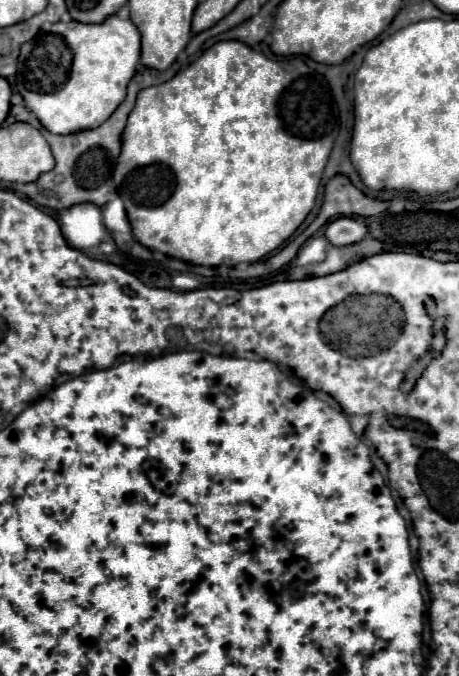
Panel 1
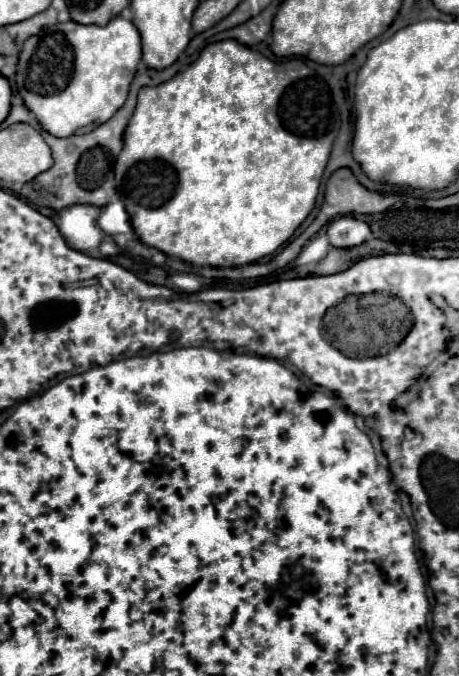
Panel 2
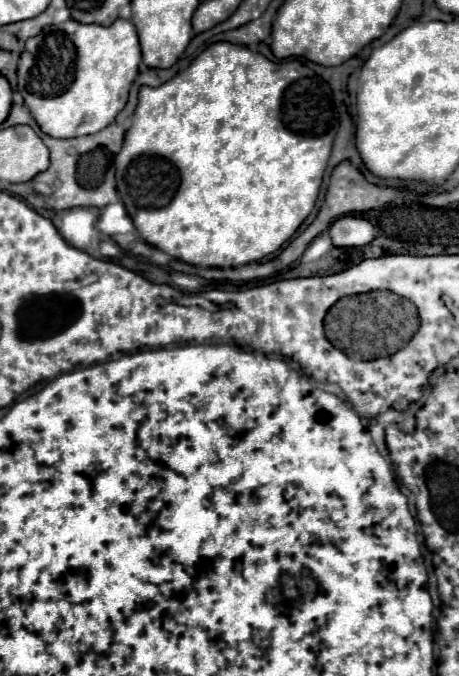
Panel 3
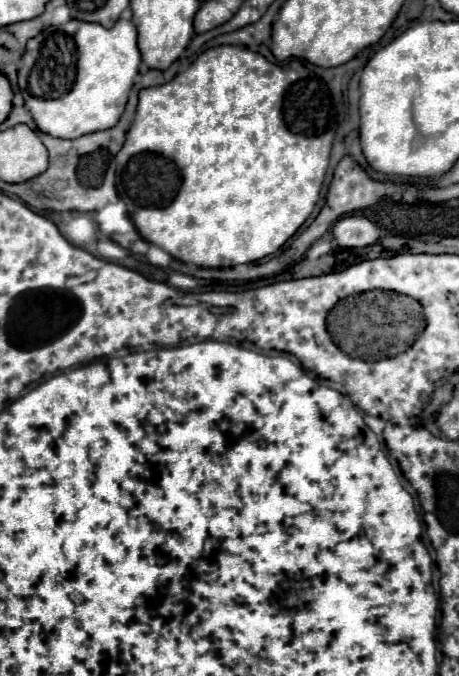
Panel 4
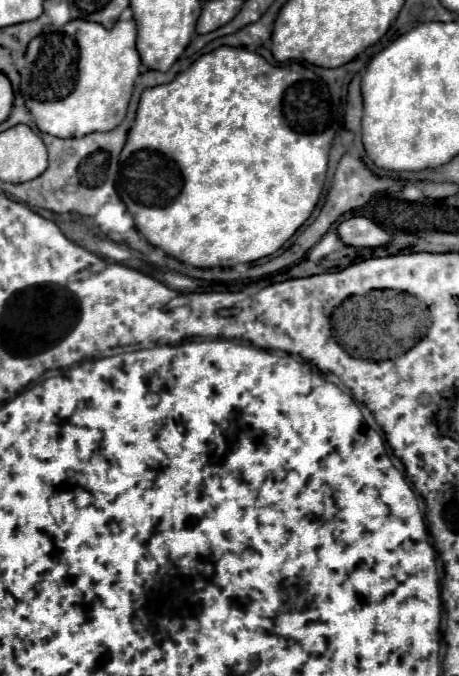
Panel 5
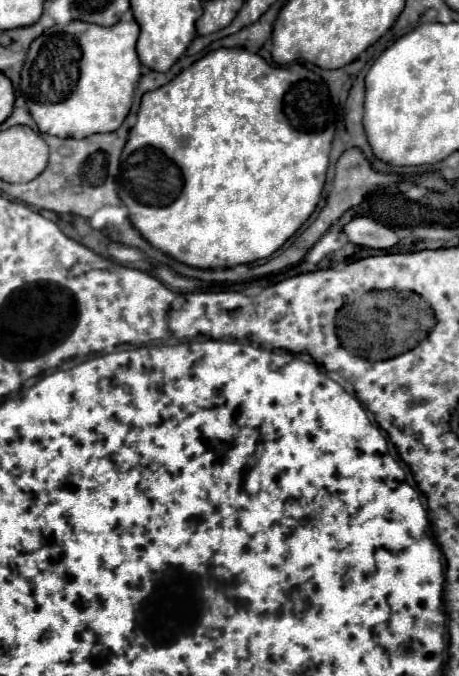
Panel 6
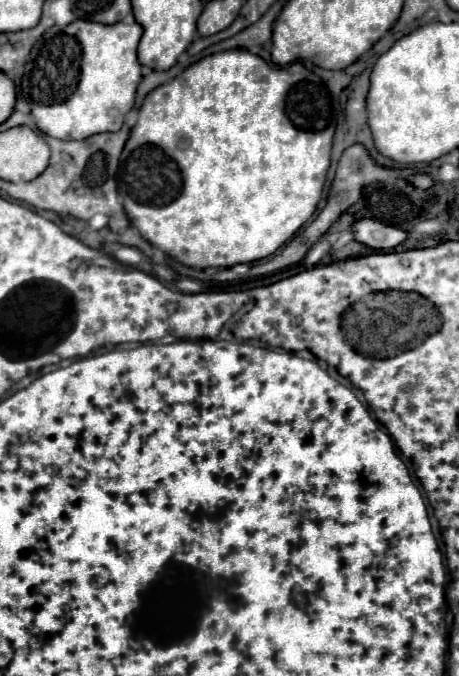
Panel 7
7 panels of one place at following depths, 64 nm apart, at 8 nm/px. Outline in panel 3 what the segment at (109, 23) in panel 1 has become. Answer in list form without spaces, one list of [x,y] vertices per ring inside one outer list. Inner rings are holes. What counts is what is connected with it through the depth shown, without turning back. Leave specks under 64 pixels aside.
[[[118,18],[110,26],[80,24],[76,20],[68,20],[64,24],[48,26],[38,36],[26,40],[18,62],[18,92],[24,96],[24,104],[36,118],[42,132],[54,138],[86,136],[114,122],[116,114],[128,100],[128,90],[138,74],[138,64],[140,44],[136,28],[130,20]]]

